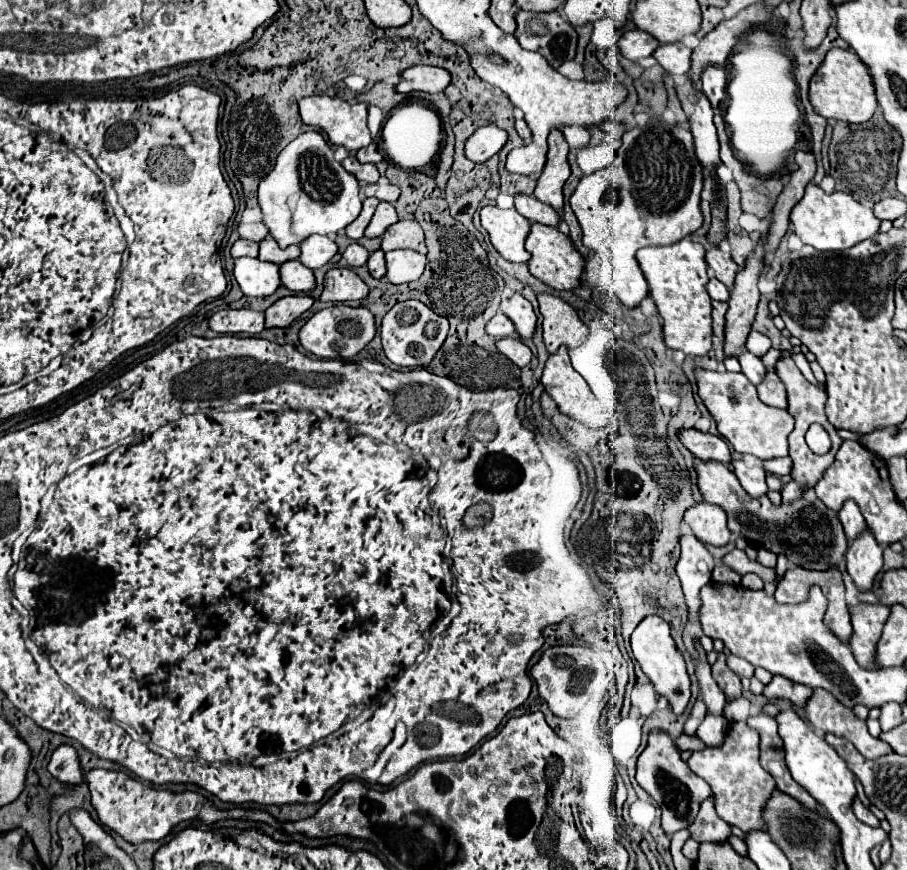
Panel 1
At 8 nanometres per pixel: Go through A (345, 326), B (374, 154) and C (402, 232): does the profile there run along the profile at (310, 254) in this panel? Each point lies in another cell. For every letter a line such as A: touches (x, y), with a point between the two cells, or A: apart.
A: apart
B: apart
C: apart

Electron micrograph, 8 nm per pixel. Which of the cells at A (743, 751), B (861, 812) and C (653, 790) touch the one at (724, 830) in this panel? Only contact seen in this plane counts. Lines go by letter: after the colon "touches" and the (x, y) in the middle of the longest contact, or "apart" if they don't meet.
A: touches (716, 814)
B: apart
C: touches (698, 811)

